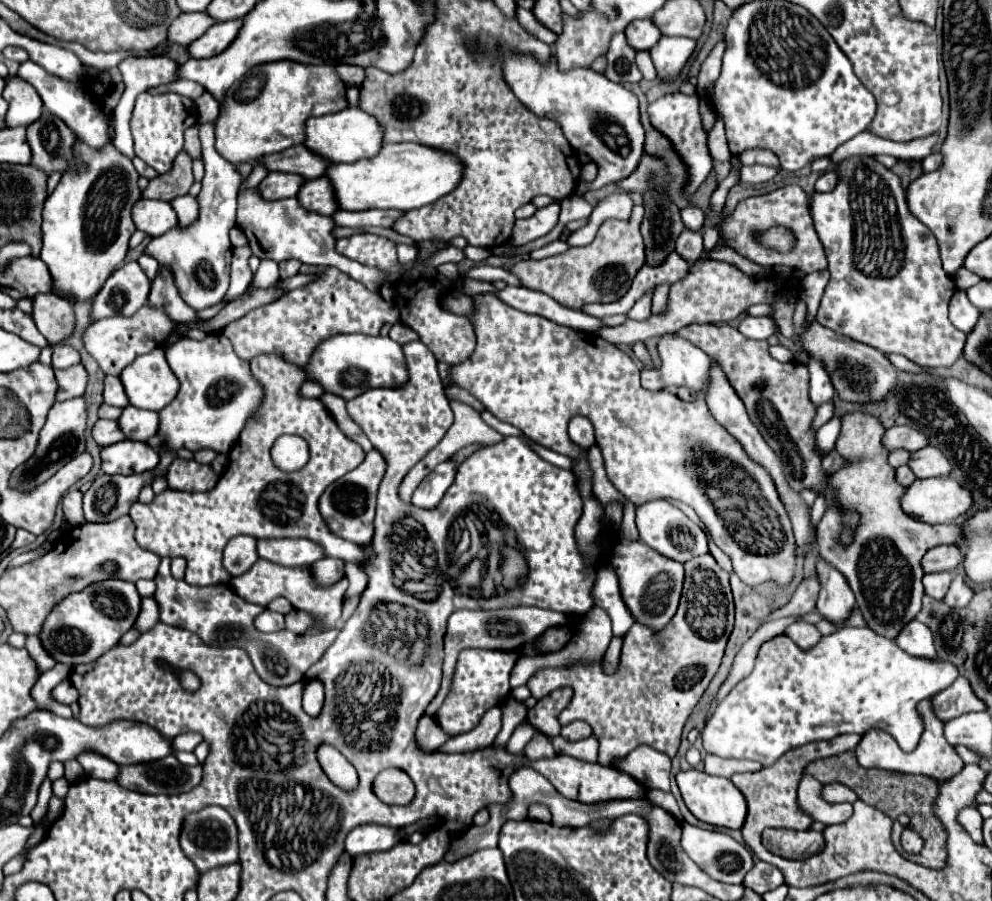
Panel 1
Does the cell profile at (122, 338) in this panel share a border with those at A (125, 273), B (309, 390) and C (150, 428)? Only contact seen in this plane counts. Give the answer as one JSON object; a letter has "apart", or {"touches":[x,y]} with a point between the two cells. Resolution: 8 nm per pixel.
{"A":{"touches":[119,315]},"B":"apart","C":"apart"}

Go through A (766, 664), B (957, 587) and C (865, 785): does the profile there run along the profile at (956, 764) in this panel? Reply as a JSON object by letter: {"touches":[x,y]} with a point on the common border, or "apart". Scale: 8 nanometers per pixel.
{"A":{"touches":[894,737]},"B":"apart","C":{"touches":[893,770]}}

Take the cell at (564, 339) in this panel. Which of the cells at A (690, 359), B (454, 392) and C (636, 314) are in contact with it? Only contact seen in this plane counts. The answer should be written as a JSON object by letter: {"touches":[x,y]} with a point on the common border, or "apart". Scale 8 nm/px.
{"A":{"touches":[647,388]},"B":{"touches":[469,393]},"C":"apart"}

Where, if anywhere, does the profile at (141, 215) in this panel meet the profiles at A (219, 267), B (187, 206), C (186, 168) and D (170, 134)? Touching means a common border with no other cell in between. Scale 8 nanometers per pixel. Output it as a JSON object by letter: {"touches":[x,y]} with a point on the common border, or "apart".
{"A":{"touches":[165,232]},"B":{"touches":[175,212]},"C":{"touches":[155,199]},"D":"apart"}

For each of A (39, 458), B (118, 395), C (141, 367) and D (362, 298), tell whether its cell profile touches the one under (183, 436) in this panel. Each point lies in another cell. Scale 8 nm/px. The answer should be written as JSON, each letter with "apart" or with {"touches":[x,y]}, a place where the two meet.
{"A":"apart","B":"apart","C":{"touches":[174,376]},"D":{"touches":[233,347]}}

